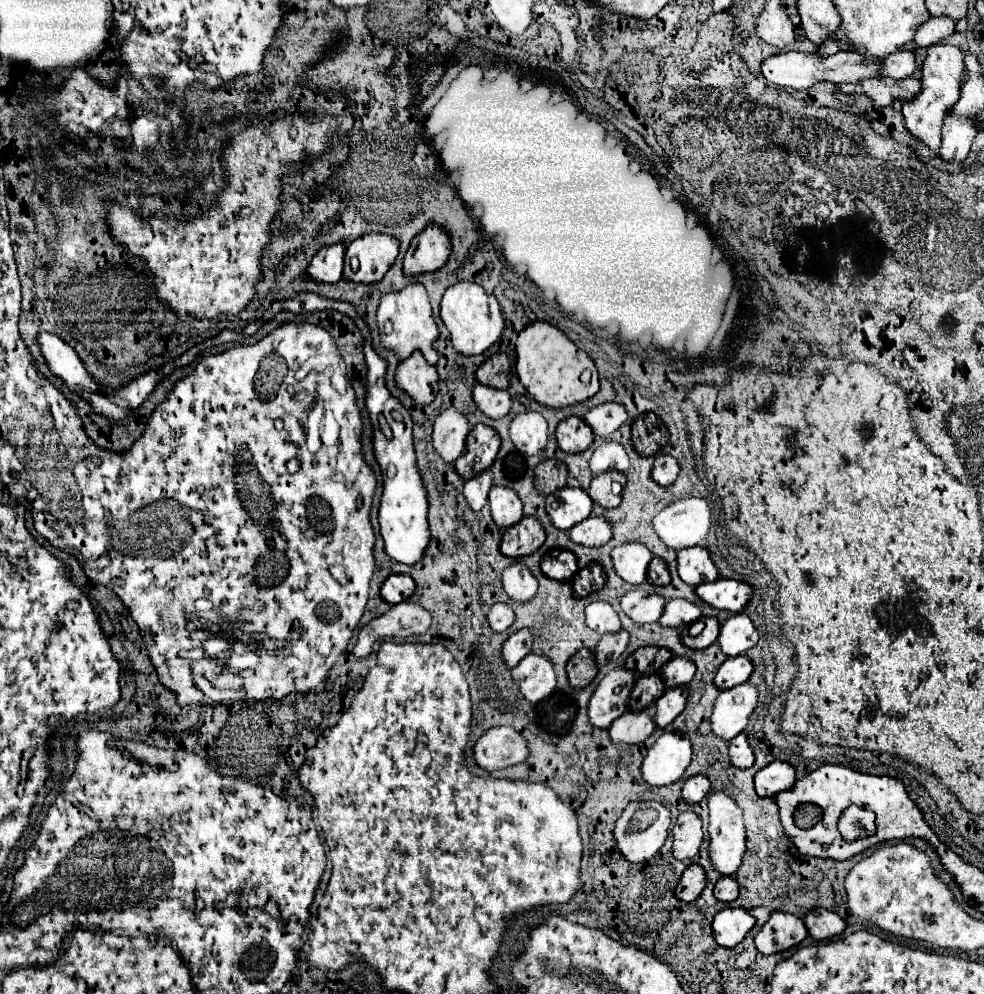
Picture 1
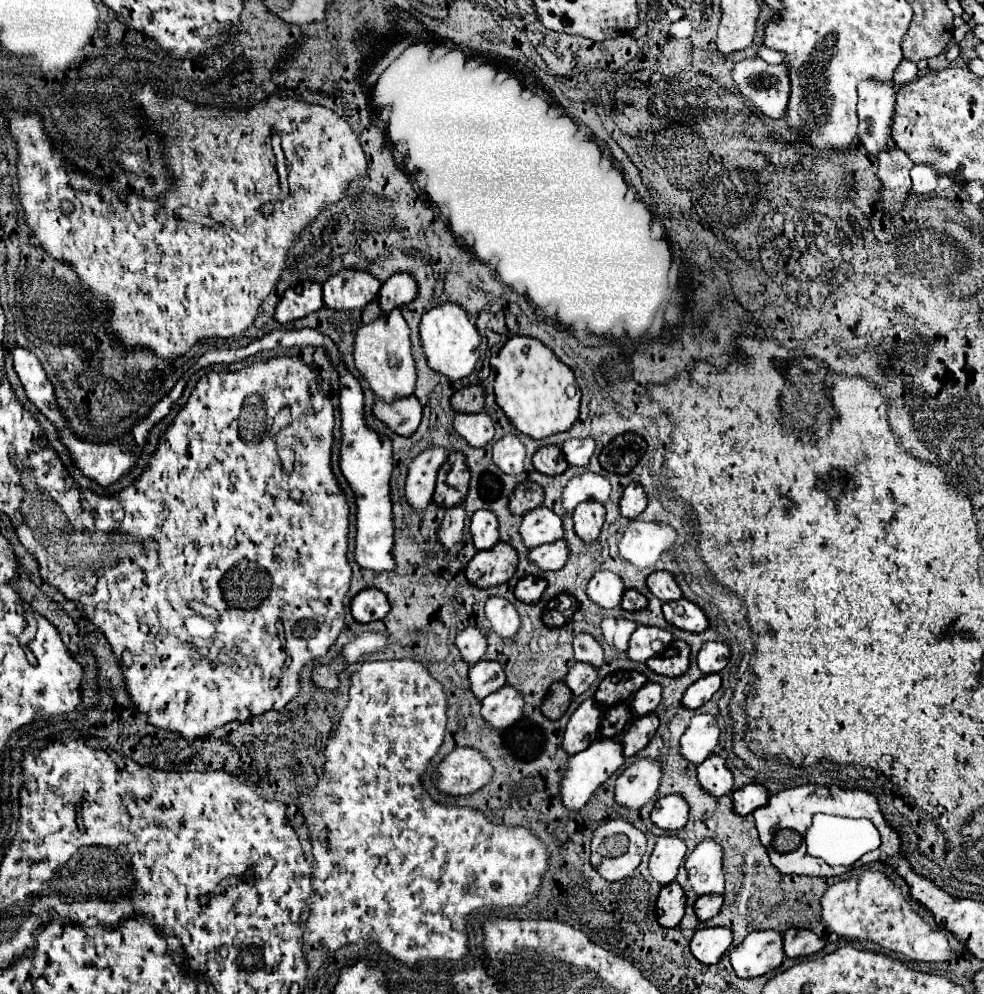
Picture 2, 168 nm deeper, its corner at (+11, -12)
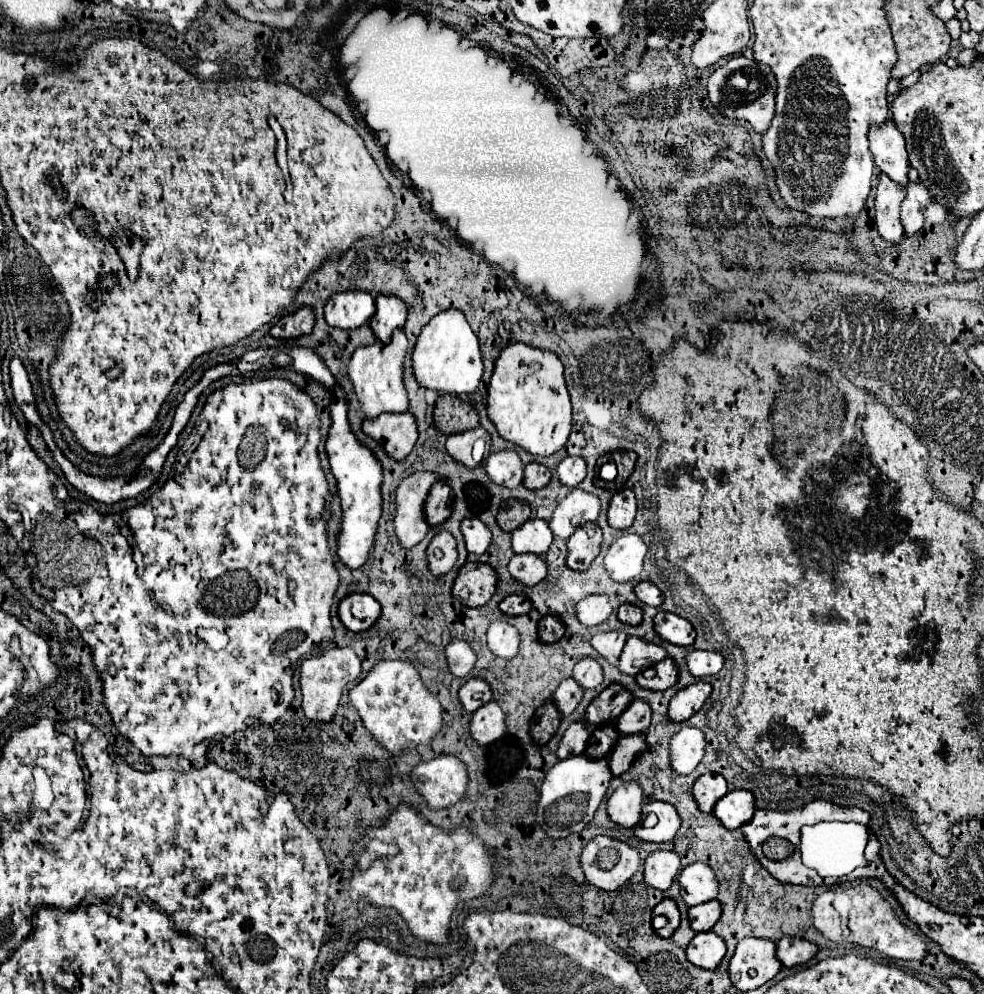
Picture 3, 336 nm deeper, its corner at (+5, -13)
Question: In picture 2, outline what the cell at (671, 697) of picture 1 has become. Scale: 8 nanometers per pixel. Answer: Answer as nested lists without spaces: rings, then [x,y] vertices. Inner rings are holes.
[[[648,714],[648,716],[632,720],[624,736],[620,738],[620,742],[624,744],[624,756],[634,756],[636,752],[640,752],[648,744],[648,740],[654,736],[658,724],[660,722],[656,714]]]

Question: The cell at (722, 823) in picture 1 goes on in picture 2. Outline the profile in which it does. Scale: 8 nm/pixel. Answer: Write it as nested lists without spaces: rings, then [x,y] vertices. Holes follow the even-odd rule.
[[[702,840],[686,858],[684,868],[690,886],[698,896],[724,892],[722,848],[714,840]]]

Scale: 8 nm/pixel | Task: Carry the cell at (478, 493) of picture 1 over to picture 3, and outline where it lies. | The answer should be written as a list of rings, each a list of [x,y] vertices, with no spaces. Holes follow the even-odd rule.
[[[450,531],[436,533],[434,539],[428,545],[428,567],[434,575],[444,575],[448,573],[456,559],[458,559],[458,549],[456,549],[456,539]]]

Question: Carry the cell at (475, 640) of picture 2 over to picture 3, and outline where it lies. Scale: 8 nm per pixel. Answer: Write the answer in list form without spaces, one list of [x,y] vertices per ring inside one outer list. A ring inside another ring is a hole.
[[[454,639],[446,645],[446,659],[448,667],[456,677],[466,677],[474,663],[476,663],[476,653],[472,651],[470,643],[464,639]]]

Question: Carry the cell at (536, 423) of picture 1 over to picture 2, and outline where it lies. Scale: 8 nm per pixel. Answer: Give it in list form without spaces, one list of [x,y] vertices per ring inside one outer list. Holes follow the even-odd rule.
[[[504,436],[500,438],[492,448],[492,460],[494,464],[506,472],[506,474],[520,474],[524,470],[524,446],[516,436]]]

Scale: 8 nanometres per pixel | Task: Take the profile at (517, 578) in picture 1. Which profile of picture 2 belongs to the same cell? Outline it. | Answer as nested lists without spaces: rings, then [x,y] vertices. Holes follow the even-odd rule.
[[[492,596],[488,598],[484,612],[486,612],[486,620],[490,622],[490,630],[496,632],[500,638],[512,638],[518,632],[520,618],[516,608],[508,600],[500,596]]]

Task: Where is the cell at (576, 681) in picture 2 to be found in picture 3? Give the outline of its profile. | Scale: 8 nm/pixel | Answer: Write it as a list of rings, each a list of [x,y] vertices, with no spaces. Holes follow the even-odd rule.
[[[570,677],[570,679],[564,679],[558,685],[558,689],[554,691],[554,703],[558,705],[558,709],[560,709],[562,715],[570,715],[578,707],[578,703],[582,701],[582,695],[584,695],[582,685],[578,685]]]

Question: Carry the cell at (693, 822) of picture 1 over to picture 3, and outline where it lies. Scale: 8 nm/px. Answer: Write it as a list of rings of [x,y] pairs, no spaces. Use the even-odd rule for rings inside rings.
[[[654,851],[644,863],[644,881],[650,887],[666,891],[676,879],[680,869],[680,855],[676,851]]]

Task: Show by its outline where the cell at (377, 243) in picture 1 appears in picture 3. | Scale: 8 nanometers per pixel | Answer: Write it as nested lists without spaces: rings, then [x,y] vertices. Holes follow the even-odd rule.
[[[344,291],[334,293],[324,307],[328,325],[340,329],[356,329],[364,325],[376,313],[376,301],[368,291]]]

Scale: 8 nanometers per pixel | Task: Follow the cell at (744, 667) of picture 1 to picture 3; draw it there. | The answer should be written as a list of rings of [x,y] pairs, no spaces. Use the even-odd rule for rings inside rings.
[[[700,681],[700,683],[694,683],[694,685],[680,689],[670,701],[668,717],[676,723],[690,719],[696,711],[700,711],[700,707],[710,697],[710,693],[712,693],[712,685],[706,681]]]

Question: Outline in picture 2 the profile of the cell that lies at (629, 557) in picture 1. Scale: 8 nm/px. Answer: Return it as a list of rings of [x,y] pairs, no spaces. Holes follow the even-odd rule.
[[[604,570],[596,572],[586,588],[586,596],[598,608],[616,608],[622,602],[622,594],[624,594],[624,584],[620,576]]]

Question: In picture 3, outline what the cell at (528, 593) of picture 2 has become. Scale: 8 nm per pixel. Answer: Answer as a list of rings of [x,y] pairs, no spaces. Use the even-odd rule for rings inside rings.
[[[508,595],[506,599],[502,599],[500,609],[508,615],[524,615],[532,611],[532,601],[524,595]]]

